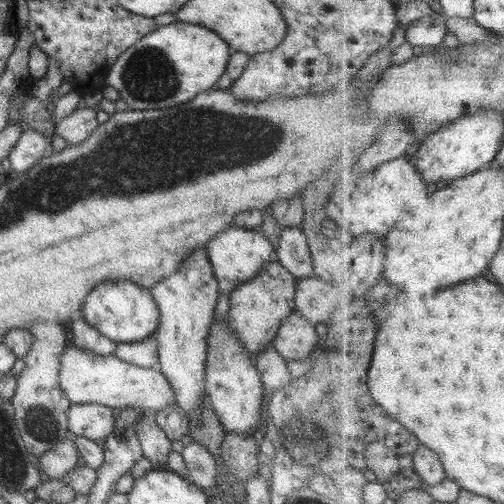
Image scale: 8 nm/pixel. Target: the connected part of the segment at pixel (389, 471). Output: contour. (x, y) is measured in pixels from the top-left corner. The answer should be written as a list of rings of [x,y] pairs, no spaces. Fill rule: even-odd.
[[[383,442],[367,445],[365,457],[370,476],[379,483],[389,482],[389,479],[400,471],[399,454]]]

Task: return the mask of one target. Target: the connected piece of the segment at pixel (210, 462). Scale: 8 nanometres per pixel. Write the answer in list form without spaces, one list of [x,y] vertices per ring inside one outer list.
[[[191,441],[182,448],[181,457],[185,463],[187,480],[199,489],[212,489],[216,484],[218,470],[213,455],[195,441]]]

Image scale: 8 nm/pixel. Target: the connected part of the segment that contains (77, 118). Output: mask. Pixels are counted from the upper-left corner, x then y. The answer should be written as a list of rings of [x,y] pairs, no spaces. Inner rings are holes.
[[[93,107],[75,109],[69,116],[55,120],[54,130],[69,146],[81,144],[98,127]]]

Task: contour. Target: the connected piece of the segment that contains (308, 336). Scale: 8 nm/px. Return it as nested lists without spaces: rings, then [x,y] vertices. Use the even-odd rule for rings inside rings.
[[[291,311],[277,328],[272,346],[286,360],[304,362],[318,343],[322,329],[311,324],[299,311]]]

